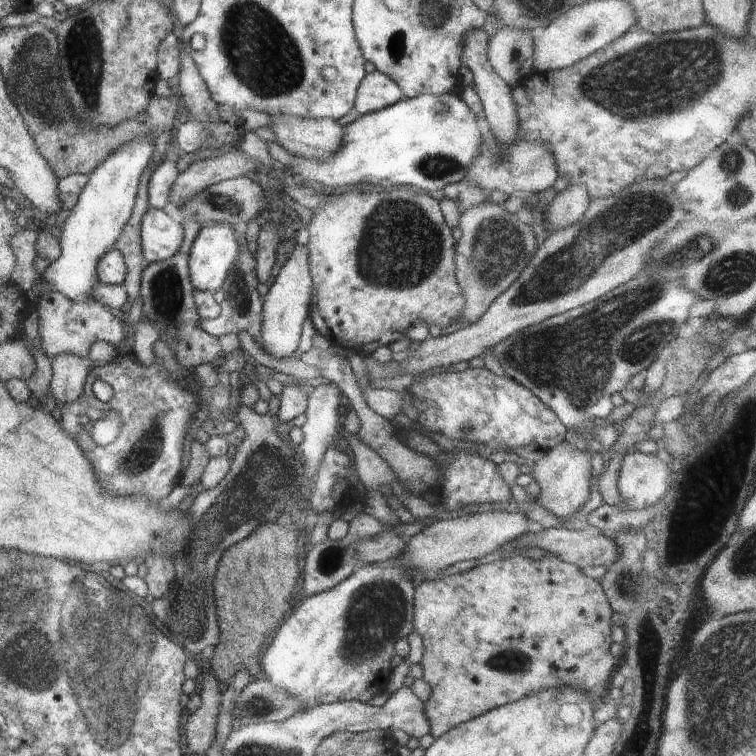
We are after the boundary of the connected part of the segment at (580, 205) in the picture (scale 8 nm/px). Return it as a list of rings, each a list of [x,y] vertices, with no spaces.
[[[570,184],[558,192],[553,204],[548,207],[548,226],[552,233],[580,222],[580,218],[587,213],[589,204],[590,196],[580,184]]]

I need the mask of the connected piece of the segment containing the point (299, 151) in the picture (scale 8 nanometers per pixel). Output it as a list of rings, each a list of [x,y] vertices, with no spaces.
[[[271,116],[270,130],[279,146],[291,156],[326,160],[344,140],[345,126],[329,119],[296,118],[296,116]]]

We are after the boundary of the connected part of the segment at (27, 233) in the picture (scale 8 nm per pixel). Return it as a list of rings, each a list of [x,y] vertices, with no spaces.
[[[25,226],[10,240],[15,255],[15,266],[10,282],[22,288],[22,291],[28,291],[41,282],[41,275],[34,267],[35,258],[38,257],[36,250],[38,236],[39,231],[30,230]]]

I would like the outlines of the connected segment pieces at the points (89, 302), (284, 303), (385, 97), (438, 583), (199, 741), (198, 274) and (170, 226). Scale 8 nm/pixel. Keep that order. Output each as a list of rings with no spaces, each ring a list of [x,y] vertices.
[[[50,290],[40,295],[36,310],[39,314],[38,330],[40,330],[41,349],[50,359],[60,354],[87,356],[96,340],[108,342],[115,348],[123,344],[125,336],[120,320],[92,296],[82,302],[74,302],[57,291]]]
[[[296,244],[294,252],[286,260],[263,299],[262,310],[262,342],[264,349],[273,359],[292,357],[296,354],[302,335],[302,327],[310,312],[313,292],[312,276],[309,272],[307,246]]]
[[[374,71],[364,76],[357,90],[355,107],[364,116],[392,106],[403,98],[402,90],[387,75]]]
[[[512,555],[510,557],[502,557],[499,561],[490,562],[490,564],[481,564],[471,570],[466,570],[466,572],[444,573],[438,580],[432,577],[431,580],[425,580],[420,586],[416,587],[412,610],[414,610],[414,614],[412,614],[414,628],[418,635],[422,637],[422,642],[424,642],[424,656],[421,661],[424,669],[423,680],[432,690],[430,698],[423,703],[424,714],[426,714],[428,724],[430,724],[429,734],[434,739],[449,732],[458,724],[476,719],[498,706],[516,702],[516,700],[520,700],[524,696],[532,696],[536,692],[540,692],[540,690],[548,690],[548,688],[582,688],[582,690],[594,692],[598,698],[603,698],[603,700],[609,698],[610,695],[600,694],[600,692],[611,694],[609,689],[612,668],[618,660],[613,658],[610,653],[613,610],[608,603],[600,581],[586,576],[578,566],[563,562],[556,556],[551,555],[545,556],[540,560],[532,560],[522,555]]]
[[[211,672],[199,677],[202,706],[189,713],[186,723],[186,742],[192,754],[205,754],[216,736],[216,718],[220,712],[220,688]]]
[[[227,223],[201,228],[194,244],[192,244],[192,250],[190,250],[189,272],[190,282],[194,286],[193,290],[215,294],[222,288],[222,284],[226,284],[228,276],[232,274],[230,270],[236,268],[240,254],[242,254],[240,252],[240,244],[242,244],[240,231],[243,231],[243,228]]]
[[[149,207],[142,218],[140,247],[145,263],[168,260],[184,240],[184,224],[176,222],[164,210]]]

